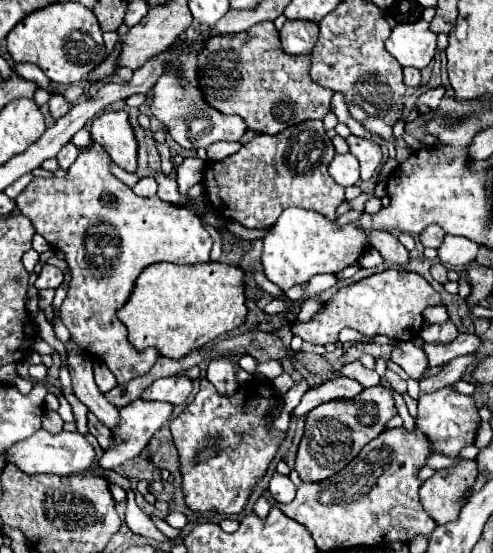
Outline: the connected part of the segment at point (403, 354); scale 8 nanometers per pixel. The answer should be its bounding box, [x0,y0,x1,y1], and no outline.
[390,342,428,380]

